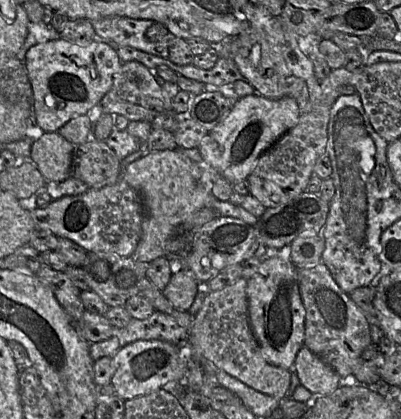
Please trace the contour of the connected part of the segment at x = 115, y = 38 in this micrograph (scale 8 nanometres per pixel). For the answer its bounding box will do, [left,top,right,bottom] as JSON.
[90,16,172,59]

